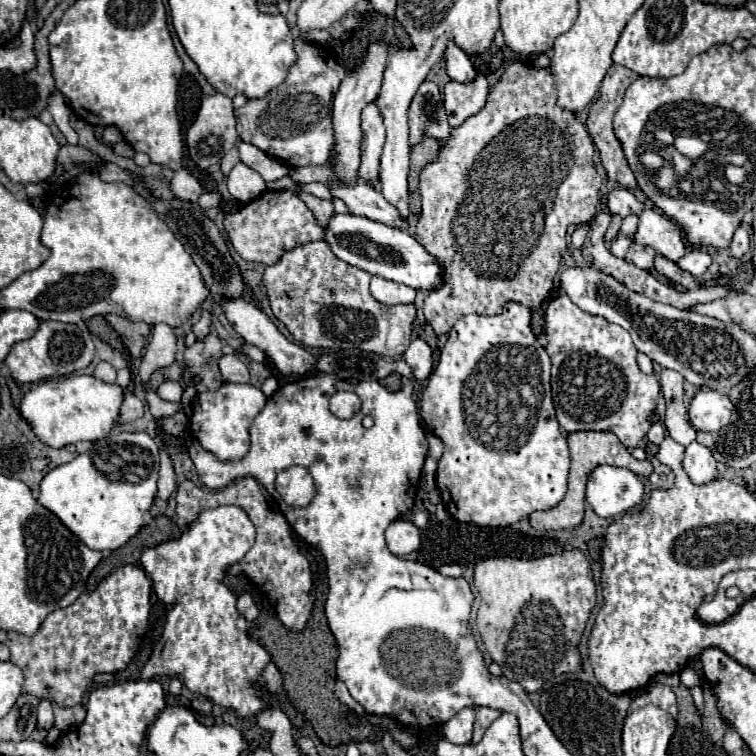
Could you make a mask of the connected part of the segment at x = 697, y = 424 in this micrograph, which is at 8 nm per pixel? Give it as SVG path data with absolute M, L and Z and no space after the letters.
M701 389L689 405L691 425L697 431L719 431L719 427L729 423L733 403L727 395L721 395L713 389Z

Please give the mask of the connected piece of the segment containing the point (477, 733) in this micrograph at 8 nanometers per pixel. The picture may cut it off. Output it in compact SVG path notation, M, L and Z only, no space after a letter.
M479 707L479 709L475 709L475 731L473 731L473 743L479 743L481 741L481 737L485 735L485 731L487 731L487 727L499 717L501 713L497 711L497 709L483 709L483 707Z

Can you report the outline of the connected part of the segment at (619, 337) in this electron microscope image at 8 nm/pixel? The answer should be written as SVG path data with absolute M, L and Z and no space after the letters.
M561 295L545 311L545 335L553 363L553 403L561 429L567 435L575 431L613 431L627 449L635 449L651 427L649 415L659 399L659 381L637 367L637 349L631 345L629 333L603 317L581 311L567 295Z

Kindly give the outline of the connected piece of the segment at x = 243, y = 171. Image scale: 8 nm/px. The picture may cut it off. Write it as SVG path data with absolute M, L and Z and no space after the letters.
M237 163L227 177L227 187L235 199L249 203L265 191L265 181L255 169L247 167L245 163Z

